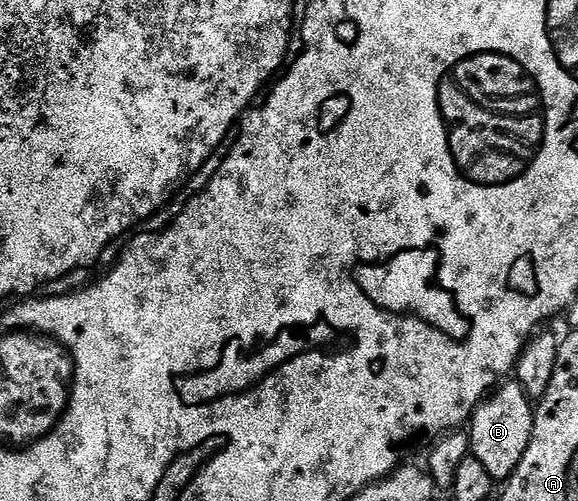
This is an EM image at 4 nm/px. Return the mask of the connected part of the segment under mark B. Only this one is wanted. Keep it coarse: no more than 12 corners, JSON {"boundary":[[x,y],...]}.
{"boundary":[[513,379],[473,410],[471,455],[508,481],[531,443],[534,402]]}

